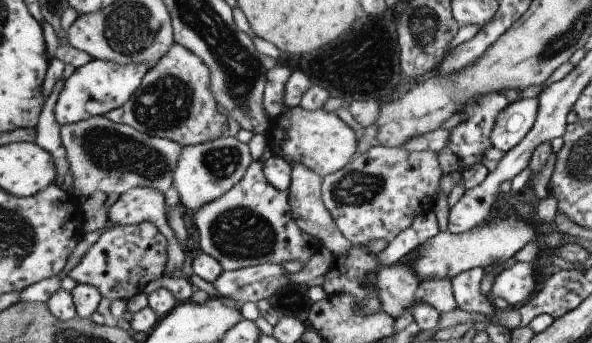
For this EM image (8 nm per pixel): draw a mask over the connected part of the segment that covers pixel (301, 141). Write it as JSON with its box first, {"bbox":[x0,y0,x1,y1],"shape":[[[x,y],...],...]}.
{"bbox":[265,105,359,177],"shape":[[[301,105],[272,114],[270,129],[265,135],[273,155],[283,157],[291,163],[302,162],[322,177],[346,167],[355,156],[359,144],[355,129],[341,120],[335,112],[327,109],[310,111]]]}

